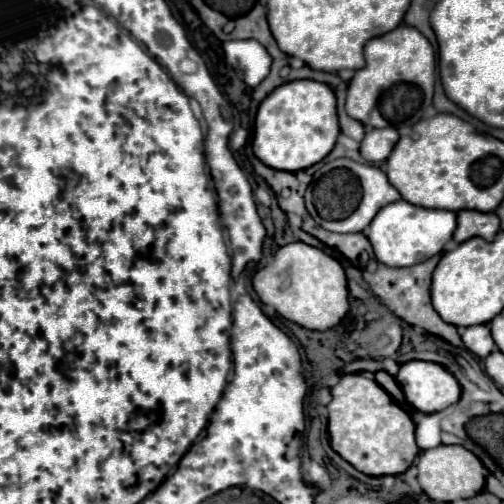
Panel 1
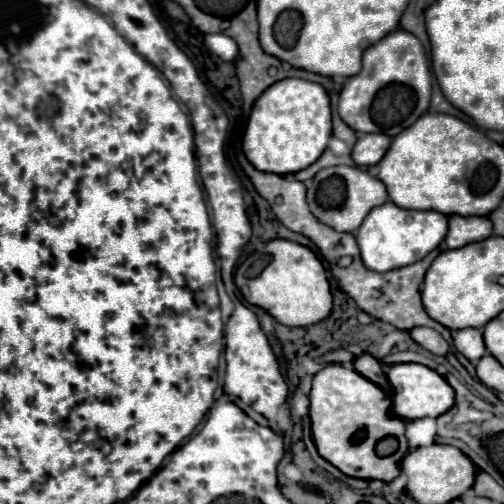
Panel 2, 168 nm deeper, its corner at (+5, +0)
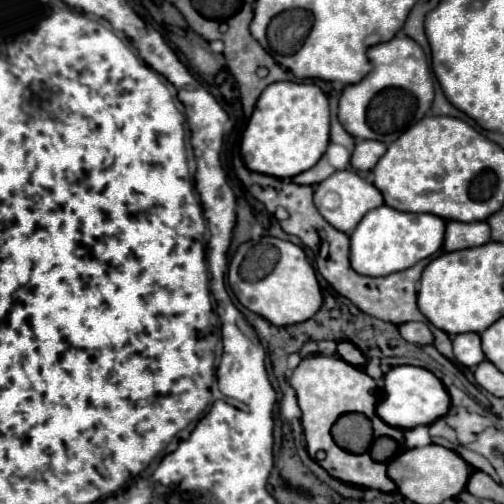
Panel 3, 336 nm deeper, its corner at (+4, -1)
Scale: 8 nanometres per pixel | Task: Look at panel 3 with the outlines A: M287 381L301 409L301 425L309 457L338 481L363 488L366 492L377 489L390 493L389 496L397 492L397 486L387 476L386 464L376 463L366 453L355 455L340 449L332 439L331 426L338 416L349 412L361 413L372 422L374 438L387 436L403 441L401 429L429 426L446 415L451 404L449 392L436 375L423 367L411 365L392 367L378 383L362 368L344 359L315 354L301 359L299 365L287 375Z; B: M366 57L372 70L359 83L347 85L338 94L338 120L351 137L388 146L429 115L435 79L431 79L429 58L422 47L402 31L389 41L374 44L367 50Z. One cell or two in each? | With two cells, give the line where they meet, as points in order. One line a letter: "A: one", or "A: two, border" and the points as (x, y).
A: two, border (380, 383), (380, 397), (377, 400), (375, 412), (388, 424), (400, 429)
B: one

